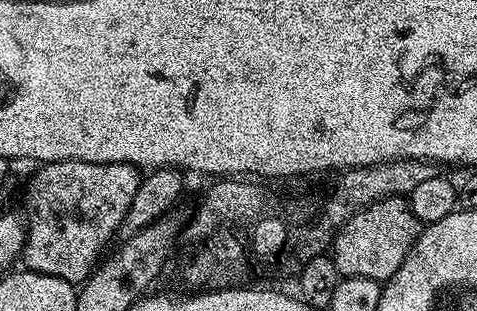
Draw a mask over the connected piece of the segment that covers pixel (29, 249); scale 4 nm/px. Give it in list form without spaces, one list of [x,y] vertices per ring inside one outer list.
[[[49,161],[37,169],[40,170],[29,179],[24,193],[32,214],[26,217],[23,264],[28,264],[25,266],[33,273],[83,283],[101,260],[100,252],[108,240],[117,236],[140,185],[141,170],[126,163],[103,165],[85,161]]]

